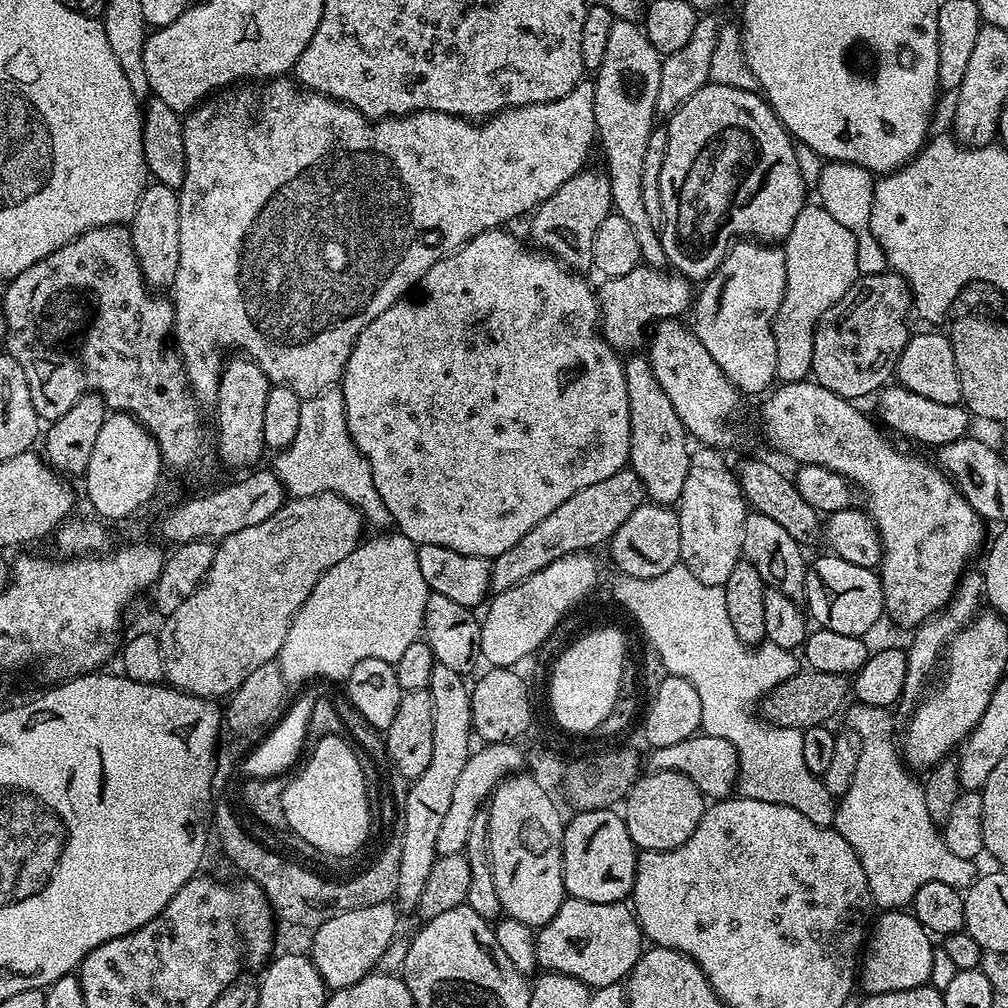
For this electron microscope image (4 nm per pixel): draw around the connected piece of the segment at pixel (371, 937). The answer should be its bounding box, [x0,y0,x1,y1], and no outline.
[310,902,397,989]

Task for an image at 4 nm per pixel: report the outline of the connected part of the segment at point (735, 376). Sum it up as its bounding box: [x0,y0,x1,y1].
[690,238,786,393]

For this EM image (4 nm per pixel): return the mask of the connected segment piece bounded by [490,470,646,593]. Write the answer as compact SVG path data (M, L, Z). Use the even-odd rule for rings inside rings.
M625 470L618 474L610 474L610 478L602 478L602 482L594 482L594 486L586 486L586 490L578 490L571 498L566 498L558 510L546 514L534 530L522 534L510 550L502 550L502 554L491 557L490 563L490 589L493 593L510 590L510 586L518 586L518 582L526 582L530 574L538 574L550 562L558 562L566 554L575 552L588 552L596 550L599 544L607 545L612 535L638 510L638 506L646 503L644 487L631 470Z

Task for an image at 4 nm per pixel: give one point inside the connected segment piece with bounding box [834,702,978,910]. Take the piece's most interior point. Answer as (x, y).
(883, 815)

